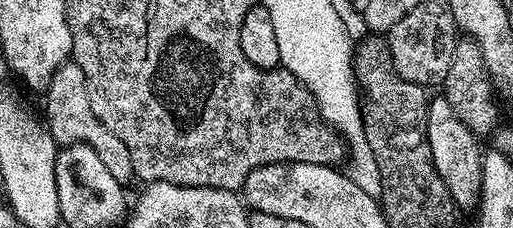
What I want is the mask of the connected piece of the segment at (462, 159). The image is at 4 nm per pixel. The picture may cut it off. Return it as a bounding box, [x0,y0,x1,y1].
[427,97,484,212]

